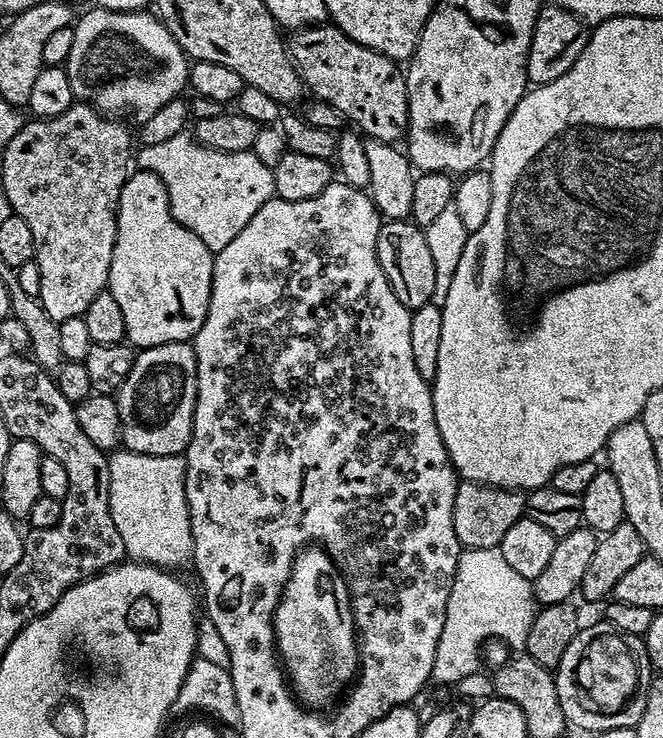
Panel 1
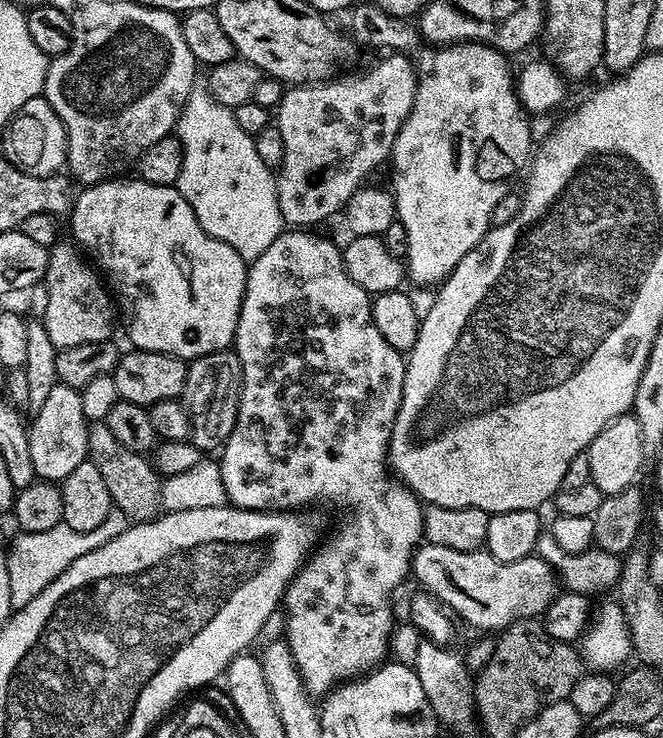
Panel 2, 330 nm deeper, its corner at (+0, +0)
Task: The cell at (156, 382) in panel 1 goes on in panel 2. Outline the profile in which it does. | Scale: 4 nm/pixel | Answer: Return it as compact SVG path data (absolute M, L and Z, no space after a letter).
M232 350L211 352L188 364L182 400L187 407L188 417L192 419L190 439L201 453L212 454L212 451L215 453L223 449L224 443L230 438L230 430L234 430L238 414L241 378L240 360Z

